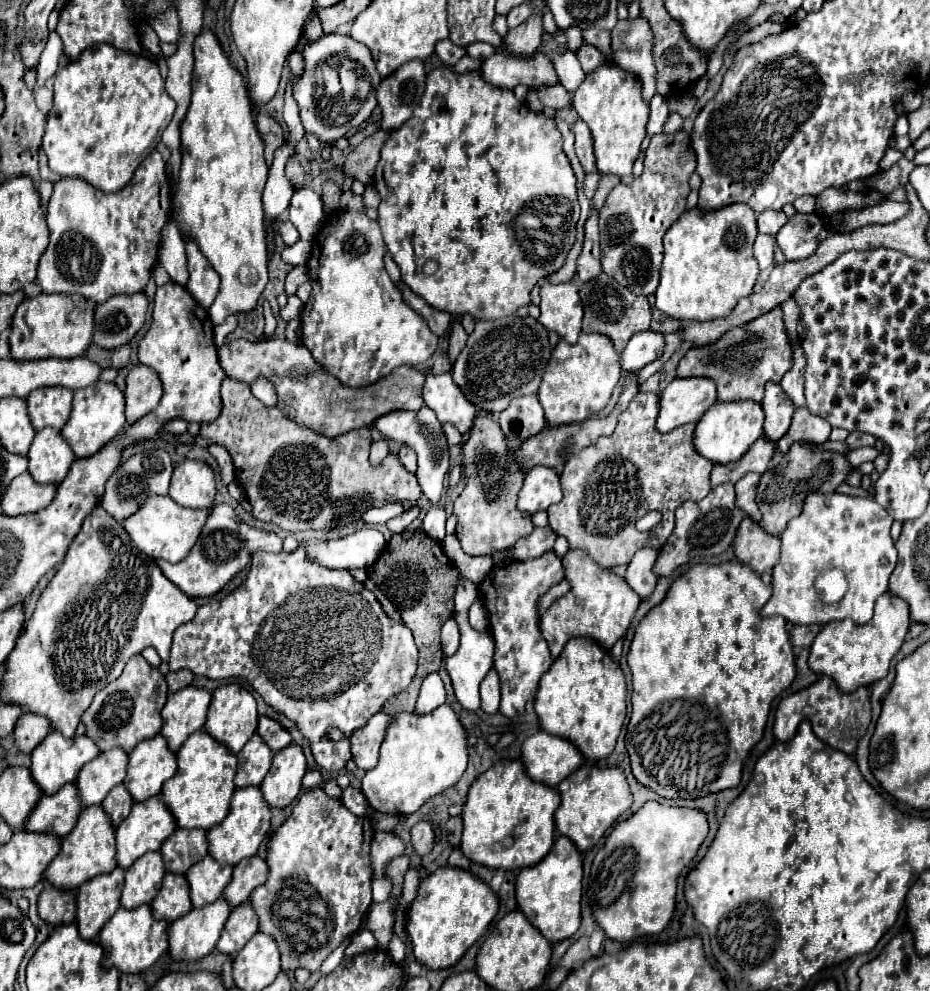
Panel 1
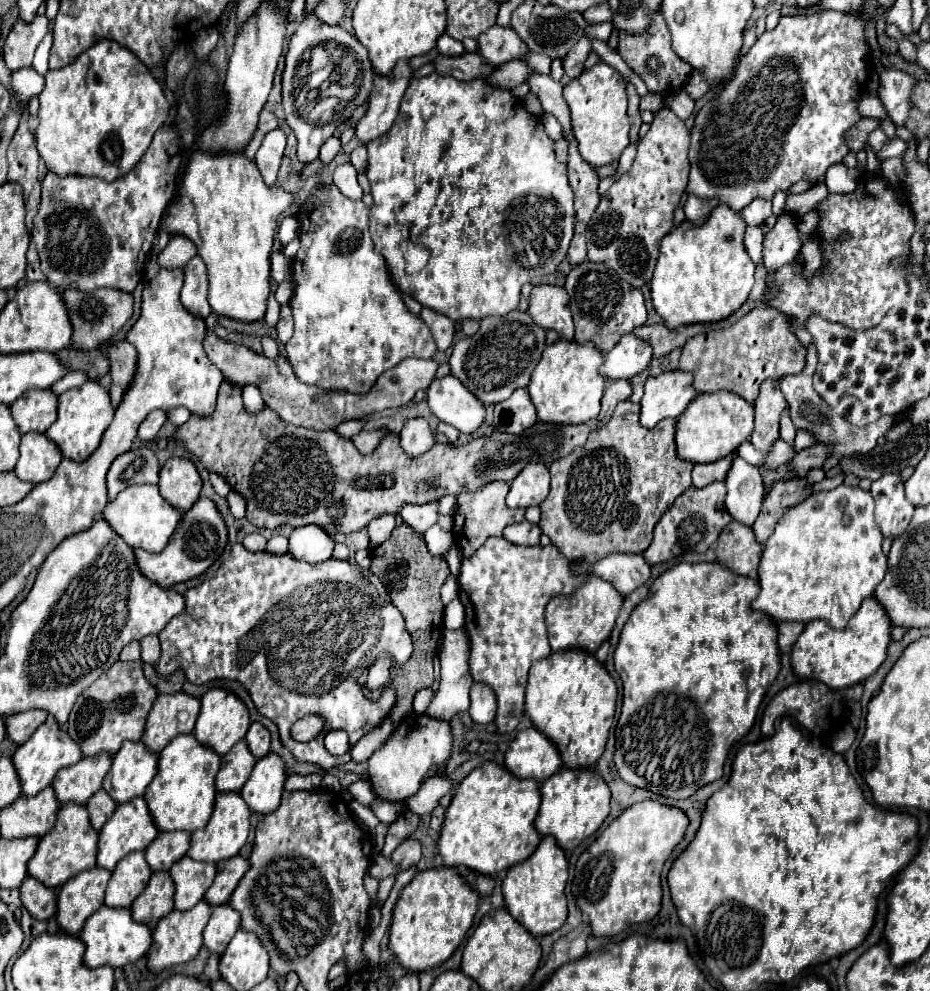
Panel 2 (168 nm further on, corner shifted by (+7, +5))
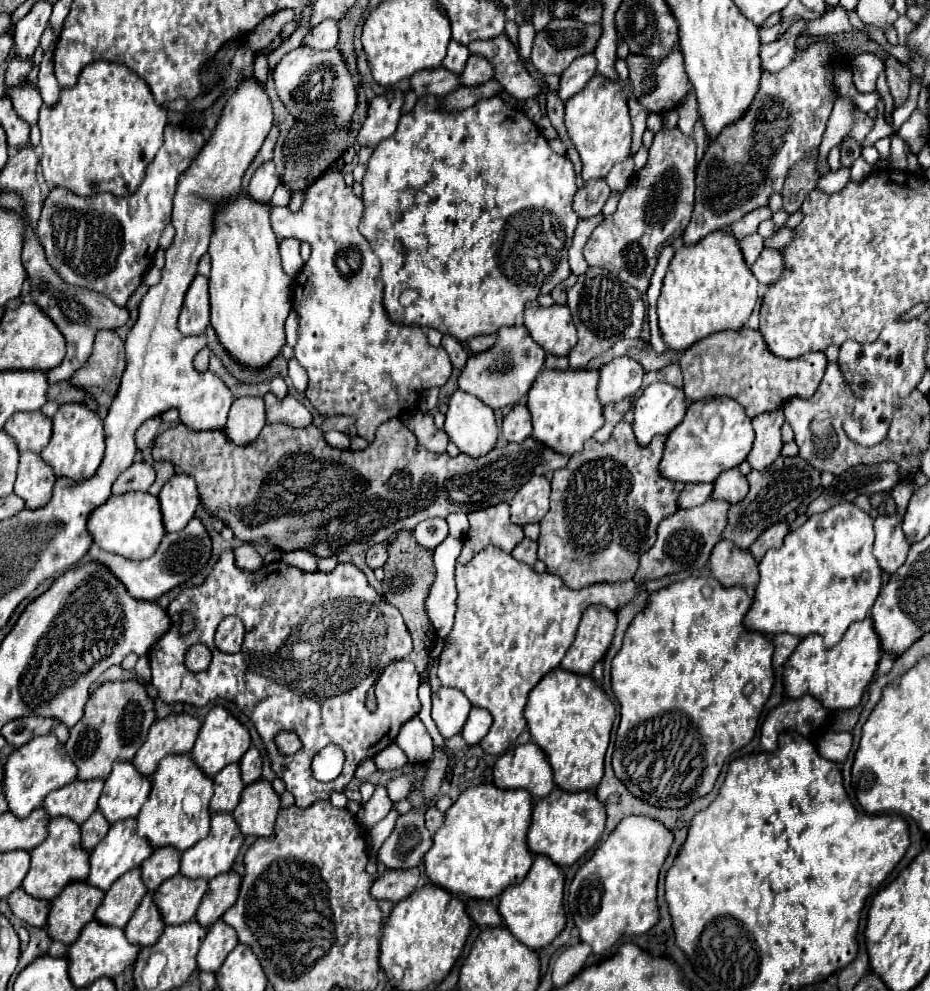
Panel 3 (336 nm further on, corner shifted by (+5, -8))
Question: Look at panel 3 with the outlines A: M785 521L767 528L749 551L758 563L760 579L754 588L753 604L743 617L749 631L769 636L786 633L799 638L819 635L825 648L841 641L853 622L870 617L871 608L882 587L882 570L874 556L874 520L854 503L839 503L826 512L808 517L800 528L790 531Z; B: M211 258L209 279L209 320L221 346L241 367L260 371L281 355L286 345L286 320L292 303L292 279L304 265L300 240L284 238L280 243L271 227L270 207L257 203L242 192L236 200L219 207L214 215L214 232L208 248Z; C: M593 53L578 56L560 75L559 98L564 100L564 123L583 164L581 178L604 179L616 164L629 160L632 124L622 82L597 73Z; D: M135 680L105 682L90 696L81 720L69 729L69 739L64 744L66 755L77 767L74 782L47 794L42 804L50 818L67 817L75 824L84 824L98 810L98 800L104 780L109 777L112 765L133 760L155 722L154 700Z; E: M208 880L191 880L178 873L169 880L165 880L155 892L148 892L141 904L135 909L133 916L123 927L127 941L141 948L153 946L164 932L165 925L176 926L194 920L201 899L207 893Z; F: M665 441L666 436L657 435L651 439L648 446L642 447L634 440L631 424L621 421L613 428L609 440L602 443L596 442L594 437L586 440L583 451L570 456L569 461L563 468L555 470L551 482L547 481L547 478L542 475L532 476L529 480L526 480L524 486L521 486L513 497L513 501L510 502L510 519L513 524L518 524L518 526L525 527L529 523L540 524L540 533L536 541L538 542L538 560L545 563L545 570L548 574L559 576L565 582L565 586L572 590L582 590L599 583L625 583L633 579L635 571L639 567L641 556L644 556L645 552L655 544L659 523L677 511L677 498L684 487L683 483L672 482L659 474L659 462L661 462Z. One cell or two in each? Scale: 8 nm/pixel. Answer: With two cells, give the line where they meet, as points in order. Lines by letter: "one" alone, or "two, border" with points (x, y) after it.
A: two, border (790, 531), (778, 547), (771, 547), (757, 562)
B: two, border (278, 243), (277, 248), (281, 267), (292, 278)
C: two, border (598, 73), (595, 73), (580, 90), (564, 101)
D: two, border (76, 780), (95, 778), (103, 780)
E: two, border (152, 893), (152, 899), (162, 920), (166, 924)
F: two, border (550, 482), (549, 508), (537, 522)

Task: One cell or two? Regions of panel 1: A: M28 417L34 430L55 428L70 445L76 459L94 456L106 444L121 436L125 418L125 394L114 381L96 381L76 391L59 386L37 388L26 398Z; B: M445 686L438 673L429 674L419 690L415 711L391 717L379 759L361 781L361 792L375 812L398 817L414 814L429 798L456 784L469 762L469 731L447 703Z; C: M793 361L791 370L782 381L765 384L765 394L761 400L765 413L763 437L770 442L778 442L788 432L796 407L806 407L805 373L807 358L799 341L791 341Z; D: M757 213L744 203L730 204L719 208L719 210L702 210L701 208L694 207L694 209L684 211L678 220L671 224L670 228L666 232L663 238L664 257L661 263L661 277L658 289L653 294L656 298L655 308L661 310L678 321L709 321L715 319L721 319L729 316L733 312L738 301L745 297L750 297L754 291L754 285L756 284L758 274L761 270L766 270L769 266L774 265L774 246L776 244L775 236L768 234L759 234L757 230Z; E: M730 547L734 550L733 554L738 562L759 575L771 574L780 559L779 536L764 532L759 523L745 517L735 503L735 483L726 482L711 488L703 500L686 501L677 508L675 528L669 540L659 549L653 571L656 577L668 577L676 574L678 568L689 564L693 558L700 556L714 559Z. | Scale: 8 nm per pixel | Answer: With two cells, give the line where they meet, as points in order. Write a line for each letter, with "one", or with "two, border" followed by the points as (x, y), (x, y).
A: two, border (73, 391), (71, 409), (67, 420), (60, 430)
B: two, border (446, 703), (442, 703), (428, 713), (414, 713)
C: two, border (779, 382), (781, 390), (795, 407)
D: two, border (758, 233), (753, 241), (752, 255), (760, 270)
E: two, border (745, 517), (737, 526), (731, 546)

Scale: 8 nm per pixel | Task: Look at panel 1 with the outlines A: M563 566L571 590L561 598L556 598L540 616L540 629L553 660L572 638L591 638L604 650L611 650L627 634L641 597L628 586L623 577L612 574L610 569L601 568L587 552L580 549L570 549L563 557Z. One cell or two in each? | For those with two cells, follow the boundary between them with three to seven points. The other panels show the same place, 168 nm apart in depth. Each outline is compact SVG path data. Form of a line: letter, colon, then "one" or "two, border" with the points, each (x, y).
A: one

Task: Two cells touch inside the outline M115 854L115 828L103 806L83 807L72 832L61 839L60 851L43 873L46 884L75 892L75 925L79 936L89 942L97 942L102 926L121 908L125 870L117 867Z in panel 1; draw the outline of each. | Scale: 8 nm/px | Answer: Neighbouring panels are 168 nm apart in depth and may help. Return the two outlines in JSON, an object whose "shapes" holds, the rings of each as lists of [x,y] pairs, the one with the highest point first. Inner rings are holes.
{"shapes":[[[[102,805],[83,807],[72,832],[60,842],[60,851],[43,873],[43,882],[60,890],[77,892],[94,876],[108,874],[117,867],[115,857],[115,828]]],[[[116,867],[108,874],[94,876],[75,892],[75,925],[82,939],[97,942],[102,926],[110,920],[114,911],[121,908],[124,879],[125,870]]]]}

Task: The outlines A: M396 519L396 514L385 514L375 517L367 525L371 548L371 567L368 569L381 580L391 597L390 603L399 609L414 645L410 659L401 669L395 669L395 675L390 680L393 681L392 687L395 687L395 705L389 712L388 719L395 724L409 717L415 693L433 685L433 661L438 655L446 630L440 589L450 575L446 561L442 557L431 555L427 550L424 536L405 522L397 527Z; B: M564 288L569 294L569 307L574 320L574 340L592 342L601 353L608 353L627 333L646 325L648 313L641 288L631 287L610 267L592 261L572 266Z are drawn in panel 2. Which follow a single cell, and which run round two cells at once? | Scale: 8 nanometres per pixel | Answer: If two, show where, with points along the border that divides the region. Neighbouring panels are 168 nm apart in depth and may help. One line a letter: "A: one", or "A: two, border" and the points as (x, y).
A: two, border (395, 525), (382, 542), (371, 548)
B: one

